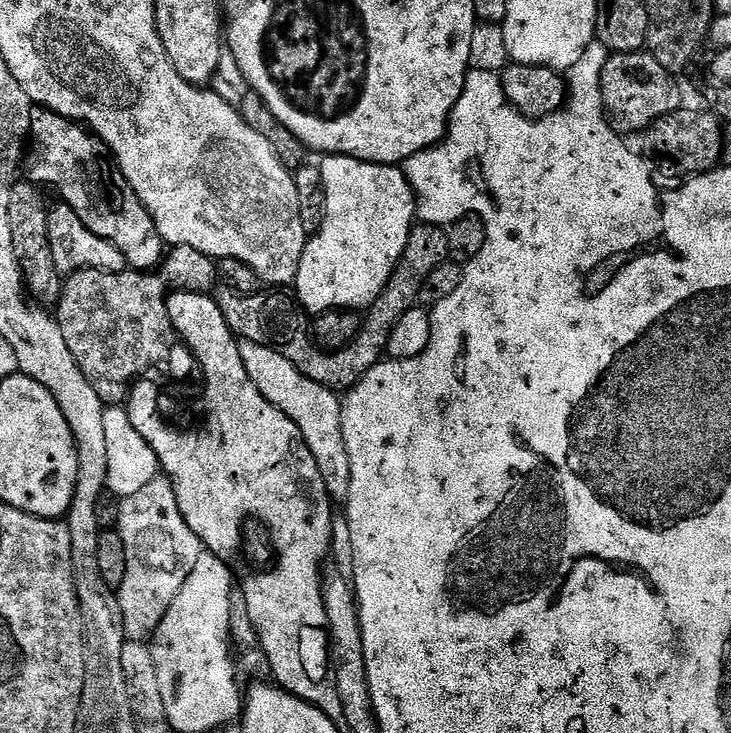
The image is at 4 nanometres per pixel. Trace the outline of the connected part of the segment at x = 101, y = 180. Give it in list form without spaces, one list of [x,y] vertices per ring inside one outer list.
[[[33,107],[30,143],[26,148],[26,168],[27,164],[29,181],[41,185],[53,184],[60,195],[59,199],[72,207],[76,217],[94,234],[98,234],[98,238],[116,246],[125,261],[159,261],[165,255],[166,245],[156,231],[156,223],[120,169],[106,155],[104,145],[87,127],[49,108]]]

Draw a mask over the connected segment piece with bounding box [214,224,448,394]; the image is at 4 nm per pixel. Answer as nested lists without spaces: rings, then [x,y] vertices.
[[[430,224],[430,230],[413,227],[412,232],[414,238],[408,238],[410,246],[406,246],[400,263],[388,279],[388,285],[371,308],[367,309],[359,332],[346,348],[321,348],[310,331],[310,320],[304,309],[289,293],[288,297],[284,290],[264,290],[254,296],[239,296],[220,290],[214,296],[216,305],[218,310],[222,310],[222,318],[226,318],[233,336],[241,341],[249,340],[261,344],[282,354],[286,362],[294,365],[306,378],[332,389],[337,394],[343,393],[354,387],[373,366],[381,363],[382,357],[387,353],[388,339],[394,326],[406,313],[417,307],[426,270],[430,270],[434,262],[443,264],[448,260],[447,231],[438,234],[438,230],[434,230],[434,224]]]

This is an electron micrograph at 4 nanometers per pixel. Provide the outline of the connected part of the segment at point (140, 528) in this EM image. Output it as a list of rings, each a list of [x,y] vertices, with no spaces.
[[[163,474],[146,482],[142,490],[123,497],[119,504],[115,527],[126,554],[126,574],[118,589],[120,614],[125,637],[132,642],[144,642],[156,633],[162,618],[166,618],[166,610],[170,610],[170,602],[178,598],[182,582],[190,578],[190,570],[194,570],[194,562],[202,554],[202,545],[190,526],[186,526],[172,484]]]

